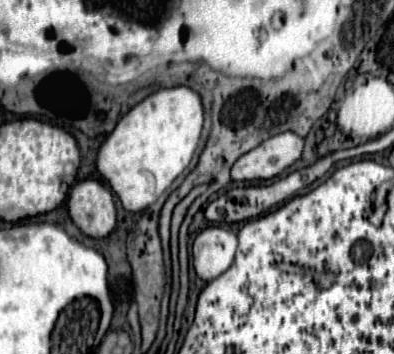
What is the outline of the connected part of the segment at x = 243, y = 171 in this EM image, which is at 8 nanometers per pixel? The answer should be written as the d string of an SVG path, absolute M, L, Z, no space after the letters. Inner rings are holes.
M275 134L239 158L231 168L231 178L237 182L269 180L299 160L301 152L303 138L299 134Z

